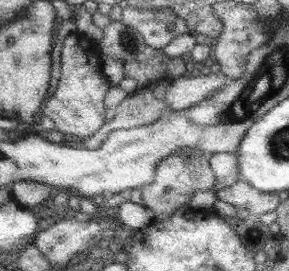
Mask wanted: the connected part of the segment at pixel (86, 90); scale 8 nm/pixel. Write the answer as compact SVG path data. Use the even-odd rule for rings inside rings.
M82 33L70 34L65 38L61 56L61 76L58 82L56 91L52 94L52 97L44 102L42 107L43 115L53 119L55 124L55 130L62 132L66 137L77 137L80 139L88 140L89 136L92 136L104 122L104 113L107 108L104 105L104 98L106 98L106 92L109 90L108 79L102 73L102 60L98 50L90 44L90 40L86 40Z

